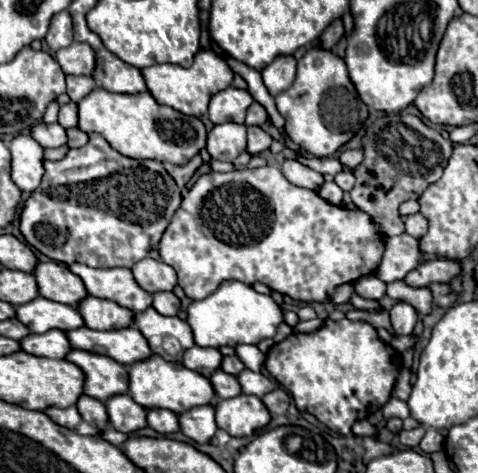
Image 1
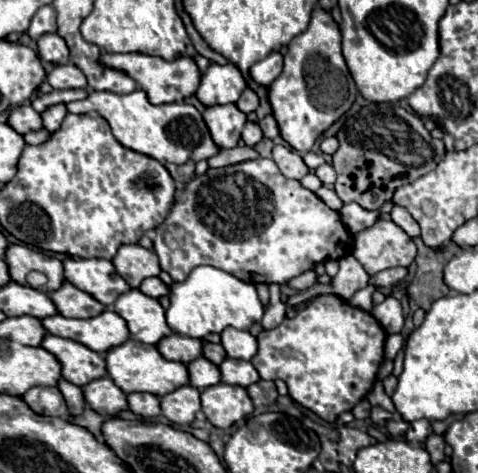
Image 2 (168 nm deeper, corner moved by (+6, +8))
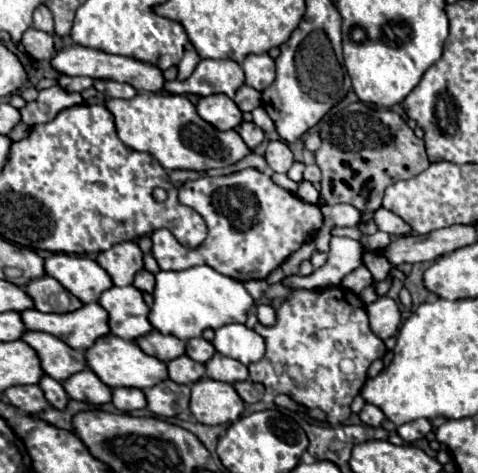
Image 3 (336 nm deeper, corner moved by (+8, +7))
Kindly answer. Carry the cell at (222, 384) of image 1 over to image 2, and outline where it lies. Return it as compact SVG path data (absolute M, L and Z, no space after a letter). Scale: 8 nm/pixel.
M198 358L190 362L188 374L190 374L190 384L200 390L220 384L220 368L216 364L210 364L210 360L206 358Z

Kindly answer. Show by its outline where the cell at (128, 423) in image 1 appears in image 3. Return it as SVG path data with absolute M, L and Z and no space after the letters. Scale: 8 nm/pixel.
M90 369L70 375L62 381L62 387L70 399L84 401L88 405L102 405L110 401L110 387L106 387Z

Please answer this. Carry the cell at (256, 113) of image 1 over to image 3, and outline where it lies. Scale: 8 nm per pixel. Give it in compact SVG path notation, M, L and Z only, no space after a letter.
M242 85L234 95L234 103L238 105L240 111L252 111L260 107L260 93L256 93L256 89L248 85Z

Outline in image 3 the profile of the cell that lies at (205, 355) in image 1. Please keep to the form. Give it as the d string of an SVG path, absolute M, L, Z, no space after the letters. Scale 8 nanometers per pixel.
M150 331L144 337L134 339L134 343L146 353L152 355L164 363L172 361L172 357L180 357L184 355L184 341L180 341L174 335L162 335L160 331Z

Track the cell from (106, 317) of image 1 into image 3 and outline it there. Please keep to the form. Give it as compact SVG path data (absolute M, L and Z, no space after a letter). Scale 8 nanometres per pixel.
M48 275L28 281L26 293L34 301L34 307L42 313L70 313L82 307L72 293L68 293L56 279Z

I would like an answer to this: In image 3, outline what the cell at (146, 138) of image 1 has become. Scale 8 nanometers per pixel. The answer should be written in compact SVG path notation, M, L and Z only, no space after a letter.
M146 91L132 99L108 99L106 107L116 117L120 141L124 141L124 145L134 151L150 153L164 169L208 171L234 165L252 153L236 129L220 131L200 119L196 107L186 95Z

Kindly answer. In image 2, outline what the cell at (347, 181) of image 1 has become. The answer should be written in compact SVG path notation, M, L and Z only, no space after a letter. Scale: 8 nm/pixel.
M322 164L322 166L318 166L316 168L316 176L322 180L322 184L324 186L334 186L334 180L336 180L336 172L334 172L334 168L330 166L330 164Z

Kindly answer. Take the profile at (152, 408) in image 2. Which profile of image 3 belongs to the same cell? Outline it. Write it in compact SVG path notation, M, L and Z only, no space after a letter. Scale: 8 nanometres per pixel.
M116 387L112 389L112 405L120 411L134 411L144 409L144 393L140 389L130 387Z

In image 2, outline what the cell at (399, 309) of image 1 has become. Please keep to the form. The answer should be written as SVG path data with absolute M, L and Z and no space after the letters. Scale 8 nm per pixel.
M386 296L386 300L378 306L374 306L372 316L378 320L378 324L384 328L386 334L400 332L404 326L404 316L402 316L402 304L394 296Z

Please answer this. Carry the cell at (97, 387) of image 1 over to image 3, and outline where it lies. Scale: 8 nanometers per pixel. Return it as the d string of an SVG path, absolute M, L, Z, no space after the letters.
M24 331L22 339L36 351L42 371L56 381L64 381L70 375L86 369L84 351L76 351L68 347L64 341L60 341L50 333Z

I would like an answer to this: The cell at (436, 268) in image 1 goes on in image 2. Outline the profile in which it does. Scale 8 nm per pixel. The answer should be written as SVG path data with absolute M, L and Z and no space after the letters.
M388 268L386 272L378 272L378 276L370 278L370 284L378 288L388 288L402 282L408 276L408 268Z

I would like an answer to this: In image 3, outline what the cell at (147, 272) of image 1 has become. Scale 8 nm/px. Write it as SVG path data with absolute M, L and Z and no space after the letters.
M134 241L116 243L112 249L98 253L96 263L110 275L114 285L132 285L134 275L144 267L142 251Z

